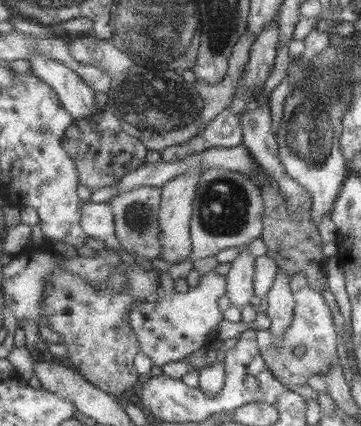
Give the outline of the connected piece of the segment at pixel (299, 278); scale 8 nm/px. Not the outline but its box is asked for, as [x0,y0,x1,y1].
[258,273,338,385]

